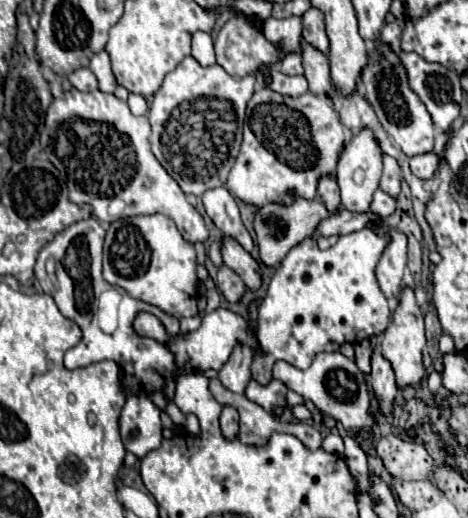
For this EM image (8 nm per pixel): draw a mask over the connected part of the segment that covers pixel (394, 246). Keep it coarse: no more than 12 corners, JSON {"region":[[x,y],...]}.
{"region":[[390,232],[376,278],[386,298],[402,290],[406,268],[404,234]]}

